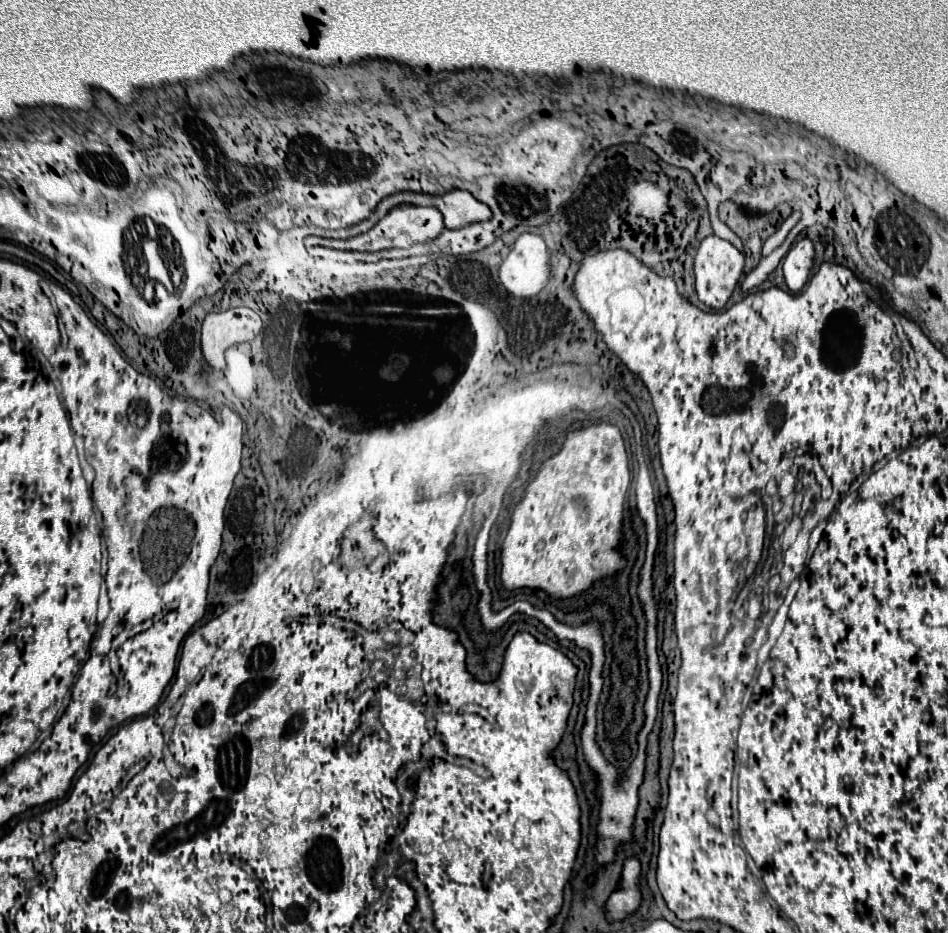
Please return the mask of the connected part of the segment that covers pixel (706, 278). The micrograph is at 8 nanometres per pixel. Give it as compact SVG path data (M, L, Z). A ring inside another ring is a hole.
M707 236L695 256L695 290L697 290L697 298L709 306L709 308L723 308L727 304L727 300L731 298L741 272L745 264L743 253L739 252L733 244L729 244L727 240L721 240L719 236Z

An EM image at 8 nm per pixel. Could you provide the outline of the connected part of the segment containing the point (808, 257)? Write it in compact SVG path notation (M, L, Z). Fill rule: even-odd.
M803 238L791 246L789 254L783 260L785 282L791 292L799 292L807 284L811 268L813 268L813 242L809 238Z

